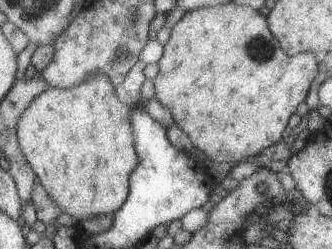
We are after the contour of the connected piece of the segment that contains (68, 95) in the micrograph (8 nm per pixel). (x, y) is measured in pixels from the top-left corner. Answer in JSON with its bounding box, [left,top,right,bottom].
[17,74,141,221]

